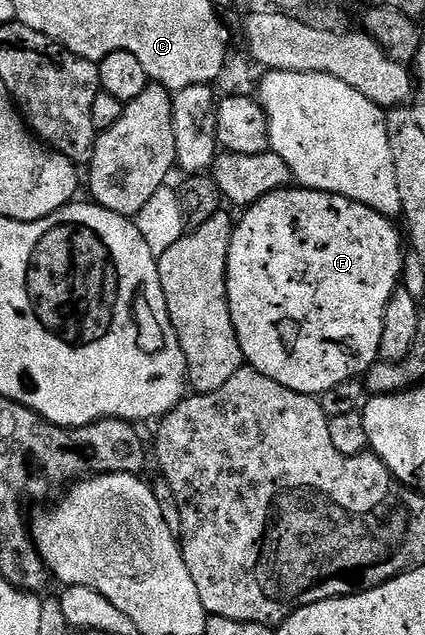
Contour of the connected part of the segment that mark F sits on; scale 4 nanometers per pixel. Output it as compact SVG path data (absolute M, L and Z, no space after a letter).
M306 188L274 190L273 193L265 195L261 200L246 207L242 214L243 219L240 222L238 219L234 223L235 231L229 244L227 299L229 300L229 312L233 316L233 328L237 332L237 340L241 344L241 352L246 365L269 376L269 380L277 380L277 384L285 388L293 388L293 392L312 396L321 395L329 388L337 388L337 384L366 375L367 371L380 361L381 328L385 320L385 310L389 300L401 286L405 242L401 237L400 227L398 230L392 219L386 218L365 204L349 200L340 194L327 194L323 190Z

